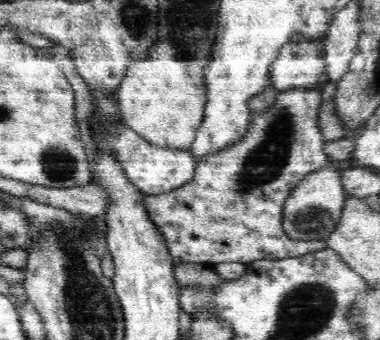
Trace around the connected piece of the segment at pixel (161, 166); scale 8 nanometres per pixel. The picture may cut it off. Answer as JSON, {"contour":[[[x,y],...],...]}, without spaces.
{"contour":[[[92,113],[88,119],[89,129],[92,131],[94,143],[98,150],[110,150],[119,161],[125,176],[144,195],[156,196],[168,194],[177,188],[181,188],[193,180],[196,173],[196,163],[191,150],[179,150],[179,148],[161,147],[149,144],[149,141],[133,131],[123,123],[102,122],[97,114]]]}

